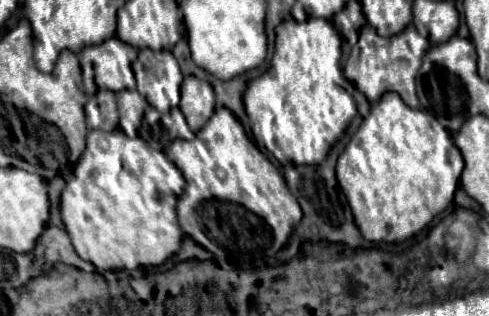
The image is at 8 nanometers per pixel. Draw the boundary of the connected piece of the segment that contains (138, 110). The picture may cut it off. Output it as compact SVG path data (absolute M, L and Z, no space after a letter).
M124 90L116 94L118 100L118 114L120 114L120 128L126 132L126 136L136 138L138 126L142 124L144 112L148 108L148 102L144 96L140 96L136 90Z

